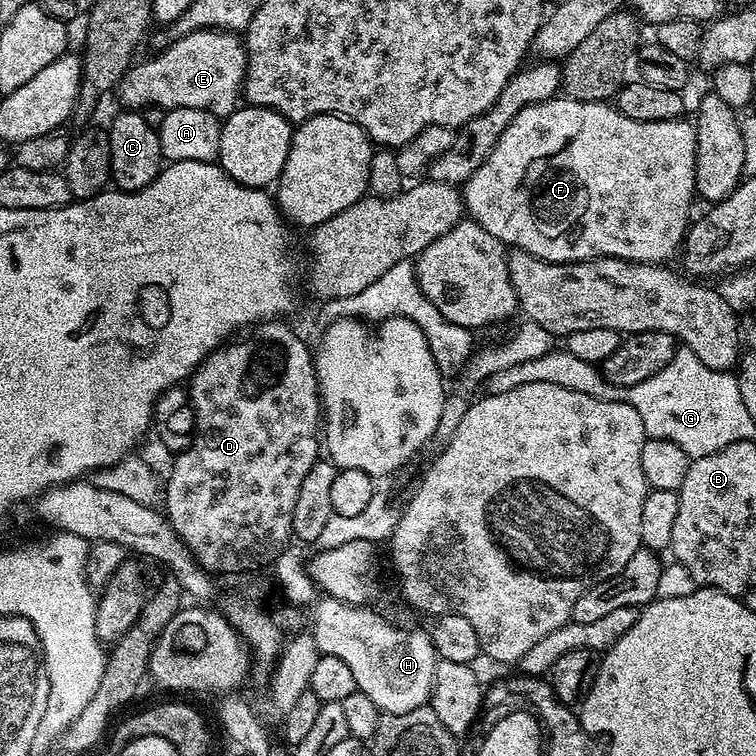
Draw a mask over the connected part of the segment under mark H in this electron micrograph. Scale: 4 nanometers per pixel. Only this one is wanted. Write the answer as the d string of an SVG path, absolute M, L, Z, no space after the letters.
M331 598L317 599L310 625L316 645L323 655L342 658L350 666L357 689L367 694L381 713L406 714L425 707L432 698L438 659L431 635L416 628L399 628L374 609Z

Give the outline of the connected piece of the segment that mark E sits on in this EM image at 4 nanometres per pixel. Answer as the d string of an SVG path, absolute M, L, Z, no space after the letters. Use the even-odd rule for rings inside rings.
M202 28L199 32L179 35L169 48L164 48L153 60L133 63L124 73L118 85L120 100L125 109L144 110L147 104L153 104L156 110L169 108L193 108L206 110L221 118L235 112L242 100L244 75L246 74L247 54L244 53L244 41L237 33L222 32L215 28Z

